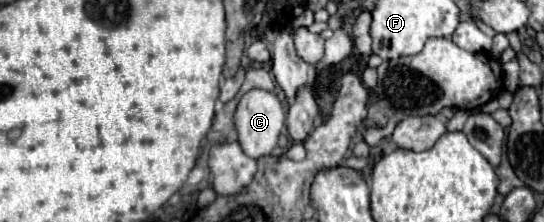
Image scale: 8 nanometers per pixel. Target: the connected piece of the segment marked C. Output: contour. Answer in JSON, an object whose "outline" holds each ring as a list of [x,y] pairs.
{"outline":[[[250,89],[248,93],[244,93],[244,97],[240,99],[236,113],[234,113],[238,143],[242,145],[244,153],[254,159],[270,155],[274,151],[274,147],[278,145],[278,135],[284,127],[284,119],[286,119],[286,115],[284,115],[282,103],[276,97],[276,93],[264,91],[264,89]]]}

